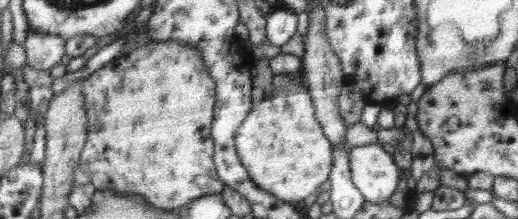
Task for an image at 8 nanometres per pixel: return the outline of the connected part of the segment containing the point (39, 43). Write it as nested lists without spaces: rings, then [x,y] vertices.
[[[30,30],[26,36],[27,65],[34,70],[50,72],[66,54],[66,38]]]

